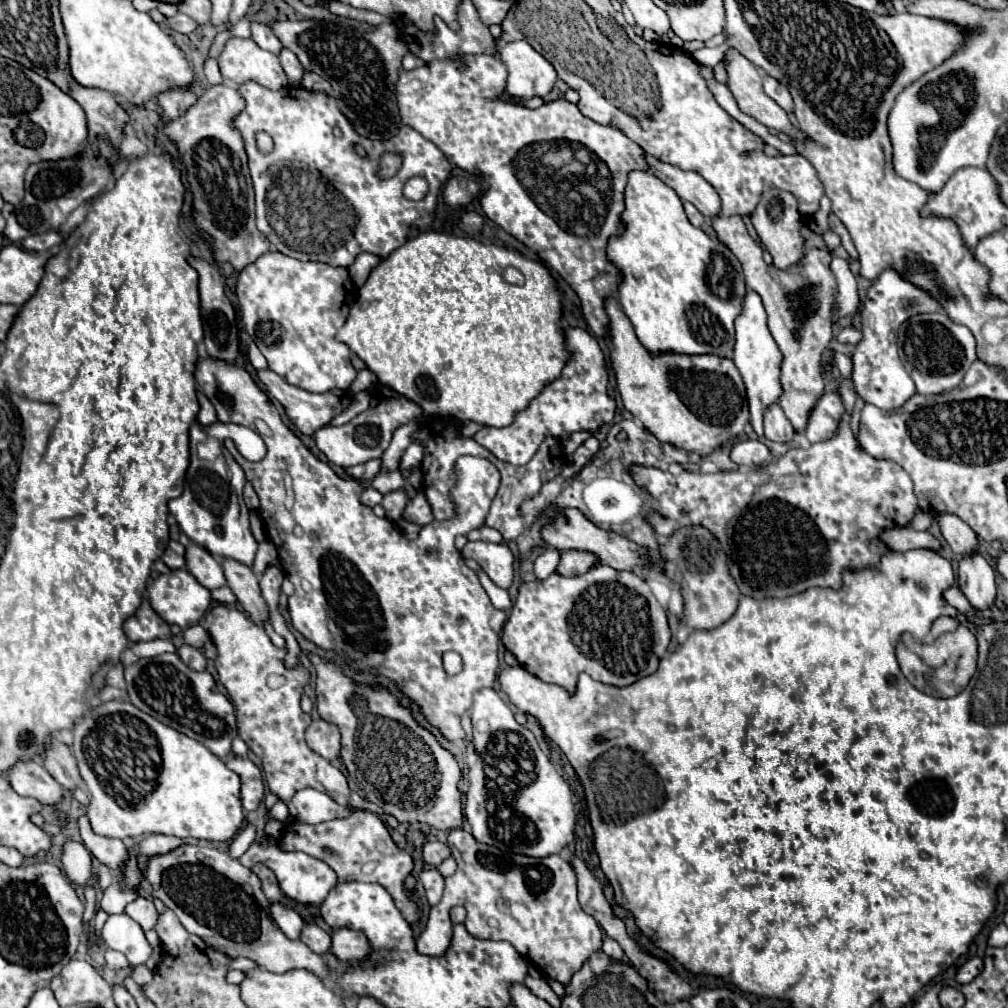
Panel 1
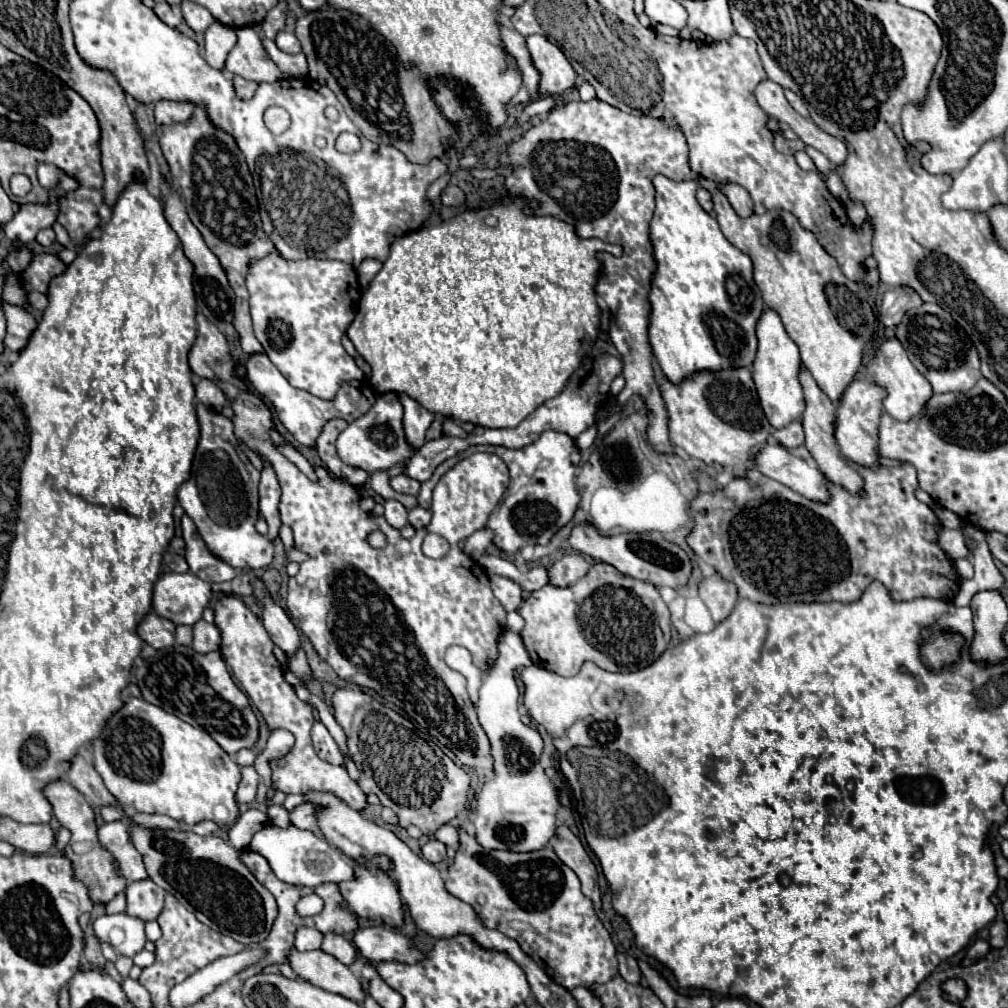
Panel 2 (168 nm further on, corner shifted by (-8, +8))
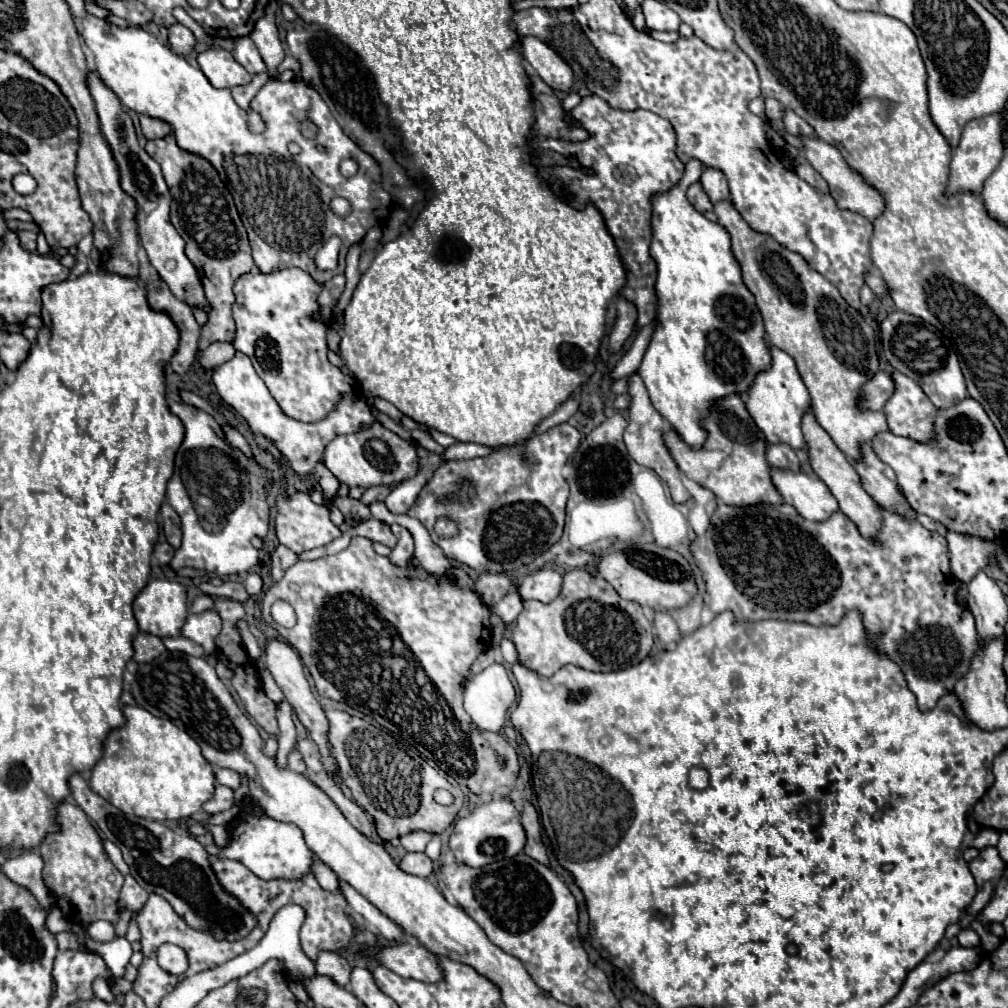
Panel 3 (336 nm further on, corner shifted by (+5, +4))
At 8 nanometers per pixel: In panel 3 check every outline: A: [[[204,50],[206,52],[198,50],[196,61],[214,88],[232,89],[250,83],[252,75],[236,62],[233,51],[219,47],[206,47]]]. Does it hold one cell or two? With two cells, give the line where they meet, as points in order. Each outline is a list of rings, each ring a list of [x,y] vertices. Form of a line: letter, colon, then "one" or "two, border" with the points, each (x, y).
A: one

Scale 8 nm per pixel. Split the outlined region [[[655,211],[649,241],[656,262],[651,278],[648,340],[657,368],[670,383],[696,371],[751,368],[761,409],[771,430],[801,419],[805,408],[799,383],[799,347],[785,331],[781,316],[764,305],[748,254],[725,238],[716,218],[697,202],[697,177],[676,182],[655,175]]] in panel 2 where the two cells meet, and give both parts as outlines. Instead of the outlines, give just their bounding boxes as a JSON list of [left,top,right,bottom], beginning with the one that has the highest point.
[[648,175,764,383],[751,305,805,430]]

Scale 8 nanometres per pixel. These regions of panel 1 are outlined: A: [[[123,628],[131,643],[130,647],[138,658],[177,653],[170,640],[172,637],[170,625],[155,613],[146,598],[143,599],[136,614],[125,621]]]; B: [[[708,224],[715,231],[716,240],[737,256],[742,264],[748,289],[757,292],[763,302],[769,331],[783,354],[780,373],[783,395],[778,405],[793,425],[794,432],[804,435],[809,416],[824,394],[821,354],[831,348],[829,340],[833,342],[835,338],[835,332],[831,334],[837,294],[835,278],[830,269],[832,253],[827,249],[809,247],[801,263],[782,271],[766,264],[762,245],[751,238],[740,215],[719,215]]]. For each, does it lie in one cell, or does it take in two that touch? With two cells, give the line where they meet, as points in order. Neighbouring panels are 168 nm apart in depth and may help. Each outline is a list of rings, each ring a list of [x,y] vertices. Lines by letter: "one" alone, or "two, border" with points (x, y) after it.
A: two, border (169, 639), (158, 637), (131, 644)
B: one

